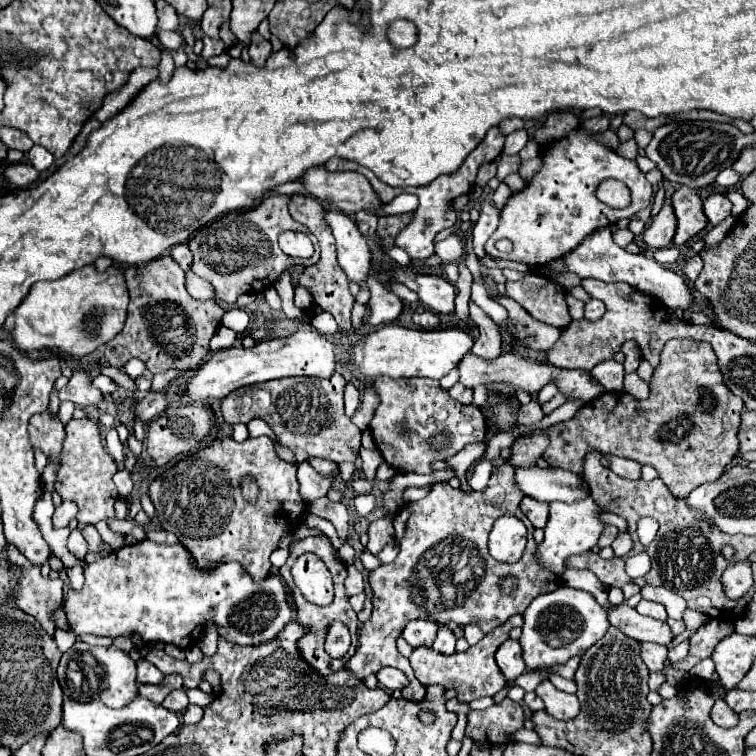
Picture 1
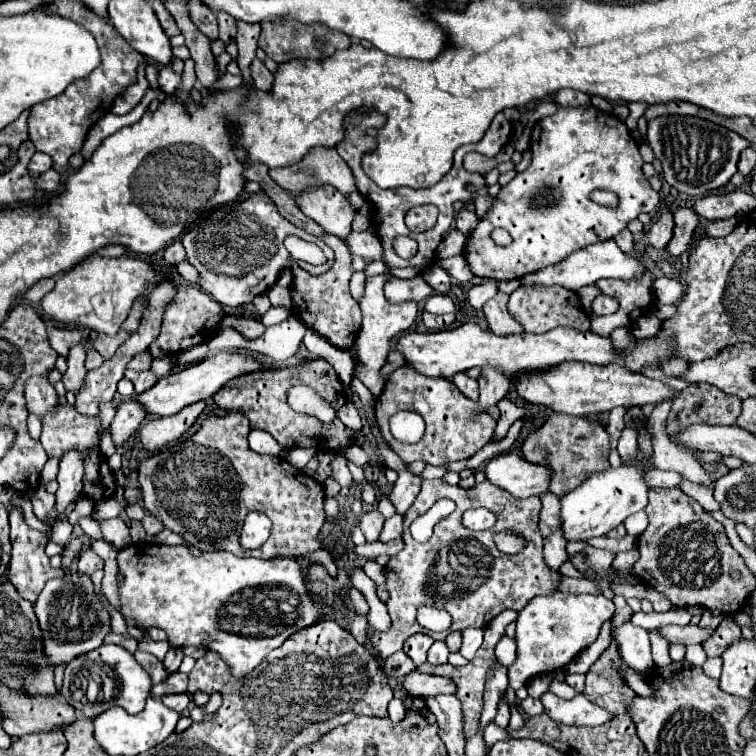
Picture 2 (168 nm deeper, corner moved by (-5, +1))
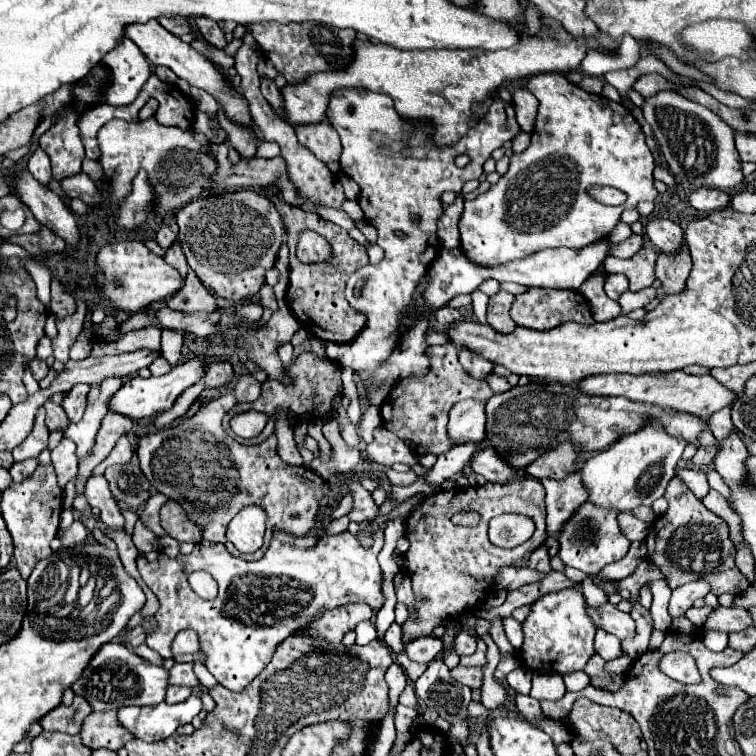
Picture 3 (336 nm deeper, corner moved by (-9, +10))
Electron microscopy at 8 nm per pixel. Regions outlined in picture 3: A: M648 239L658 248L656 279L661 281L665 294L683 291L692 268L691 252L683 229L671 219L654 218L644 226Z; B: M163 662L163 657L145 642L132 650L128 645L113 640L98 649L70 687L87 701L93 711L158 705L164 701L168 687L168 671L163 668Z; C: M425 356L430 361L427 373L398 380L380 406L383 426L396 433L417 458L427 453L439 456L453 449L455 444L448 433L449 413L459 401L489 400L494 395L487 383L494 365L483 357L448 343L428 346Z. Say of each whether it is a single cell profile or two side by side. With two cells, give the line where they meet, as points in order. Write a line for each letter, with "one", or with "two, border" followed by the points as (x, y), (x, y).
A: two, border (683, 237), (679, 246), (674, 251), (669, 253), (660, 252)
B: two, border (133, 651), (142, 658), (162, 667)
C: two, border (459, 349), (457, 351), (458, 363), (472, 377), (478, 380), (486, 380)

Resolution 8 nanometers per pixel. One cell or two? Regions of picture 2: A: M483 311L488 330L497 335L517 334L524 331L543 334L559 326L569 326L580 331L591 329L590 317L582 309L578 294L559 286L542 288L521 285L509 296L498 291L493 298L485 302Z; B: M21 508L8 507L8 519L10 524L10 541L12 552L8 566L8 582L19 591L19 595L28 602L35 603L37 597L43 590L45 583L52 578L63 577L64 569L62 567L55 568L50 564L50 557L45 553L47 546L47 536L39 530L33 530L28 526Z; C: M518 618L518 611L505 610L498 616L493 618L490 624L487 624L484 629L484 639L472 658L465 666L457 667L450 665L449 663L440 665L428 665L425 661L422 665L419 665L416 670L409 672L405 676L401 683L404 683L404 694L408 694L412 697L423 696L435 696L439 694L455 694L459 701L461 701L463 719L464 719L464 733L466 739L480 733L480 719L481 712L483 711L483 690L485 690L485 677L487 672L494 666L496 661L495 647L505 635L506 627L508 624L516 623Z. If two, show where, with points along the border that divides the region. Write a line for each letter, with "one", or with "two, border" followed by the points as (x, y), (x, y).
A: two, border (509, 296), (506, 310), (520, 323), (524, 330)
B: one
C: two, border (416, 669), (424, 673), (434, 673), (448, 677), (455, 684), (455, 693)

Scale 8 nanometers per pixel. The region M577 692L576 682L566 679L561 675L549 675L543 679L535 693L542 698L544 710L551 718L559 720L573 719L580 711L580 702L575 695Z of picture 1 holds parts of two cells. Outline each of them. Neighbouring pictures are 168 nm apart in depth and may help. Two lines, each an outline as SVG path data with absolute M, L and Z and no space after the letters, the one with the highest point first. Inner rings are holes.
M549 675L549 681L553 683L554 686L560 688L560 691L565 693L576 694L577 686L576 682L573 679L566 679L561 677L561 675Z
M549 678L543 679L535 693L542 698L544 710L551 718L559 720L573 719L580 711L580 702L575 694L560 691Z

